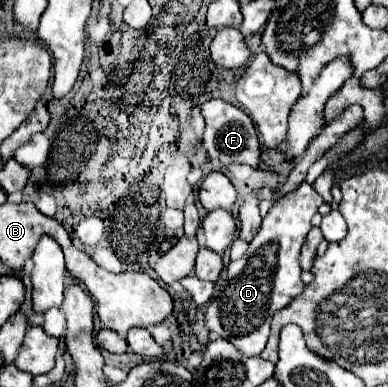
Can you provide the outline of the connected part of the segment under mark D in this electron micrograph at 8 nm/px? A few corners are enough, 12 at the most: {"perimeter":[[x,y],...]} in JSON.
{"perimeter":[[273,203],[207,305],[207,329],[255,357],[305,287],[299,251],[323,203]]}

